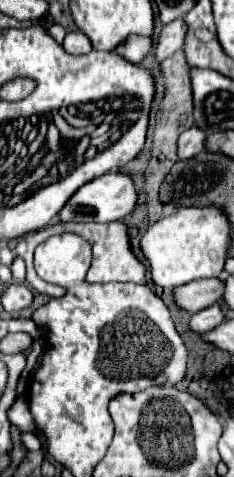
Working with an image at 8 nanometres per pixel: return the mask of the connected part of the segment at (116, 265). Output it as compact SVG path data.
M56 223L56 225L50 225L50 227L44 227L40 231L34 231L34 233L28 233L20 239L20 243L16 245L16 255L20 255L24 261L26 261L26 281L40 293L48 293L50 297L58 298L65 295L66 290L60 285L54 285L46 283L46 281L40 281L40 277L36 275L34 271L34 265L32 265L32 255L34 255L34 249L48 239L48 235L54 235L54 233L76 233L80 235L84 241L88 241L92 245L92 267L86 275L86 281L88 283L110 283L110 281L130 281L130 283L144 283L146 279L146 269L144 265L134 257L132 249L130 249L130 243L128 243L128 231L126 231L126 225L124 223Z

